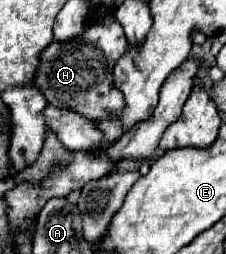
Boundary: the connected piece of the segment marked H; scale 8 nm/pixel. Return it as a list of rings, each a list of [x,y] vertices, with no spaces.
[[[113,16],[105,18],[99,24],[89,24],[79,38],[67,42],[53,40],[41,54],[41,66],[35,84],[45,94],[51,106],[75,110],[89,116],[91,120],[117,116],[125,108],[125,104],[123,94],[119,94],[119,88],[115,88],[113,68],[125,52],[127,40],[123,28]]]

